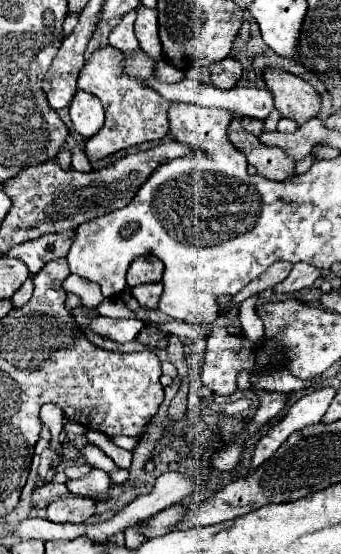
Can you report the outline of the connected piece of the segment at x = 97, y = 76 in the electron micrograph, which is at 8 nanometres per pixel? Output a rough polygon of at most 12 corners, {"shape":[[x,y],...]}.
{"shape":[[100,46],[78,88],[106,112],[86,156],[100,160],[168,134],[168,106]]}

